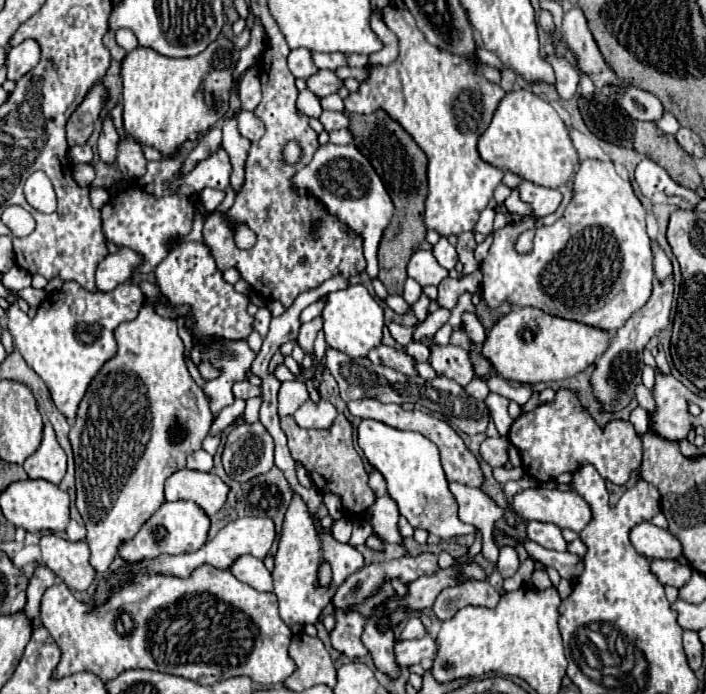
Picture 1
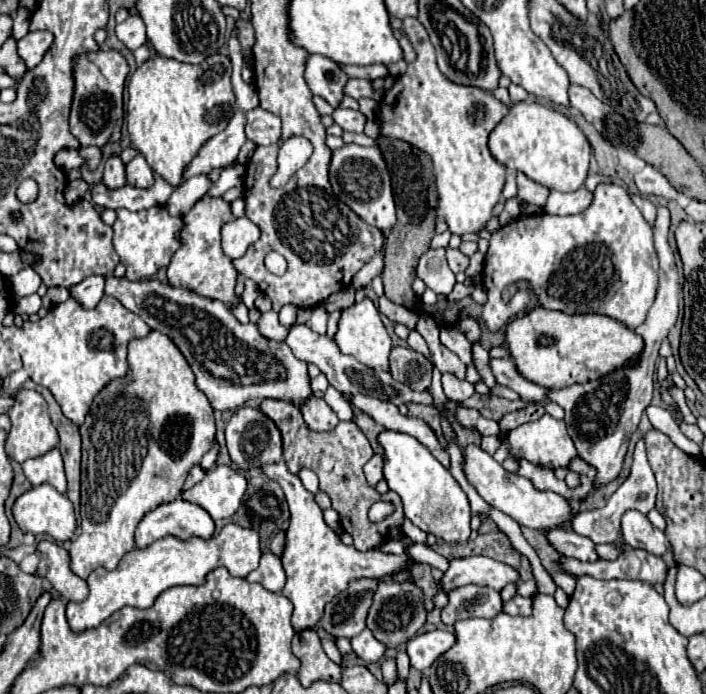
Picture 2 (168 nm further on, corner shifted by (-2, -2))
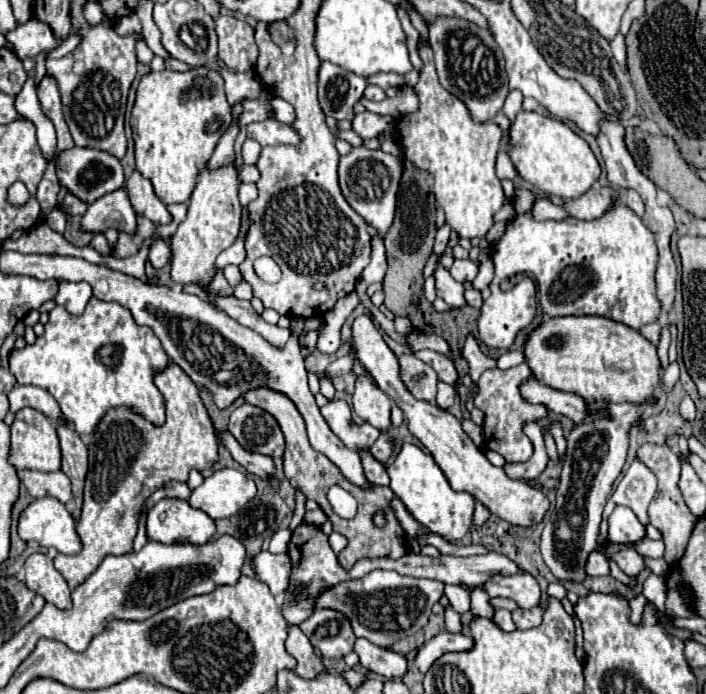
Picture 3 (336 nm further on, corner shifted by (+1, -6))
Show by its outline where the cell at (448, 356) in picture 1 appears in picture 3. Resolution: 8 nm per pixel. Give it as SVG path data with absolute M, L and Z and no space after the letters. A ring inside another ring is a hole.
M430 349L416 351L416 357L422 359L424 363L428 363L428 365L438 373L438 379L440 379L440 381L444 381L444 383L448 383L448 385L456 385L458 373L456 373L454 363L452 363L448 357L440 355L440 353L436 353L436 351L430 351Z

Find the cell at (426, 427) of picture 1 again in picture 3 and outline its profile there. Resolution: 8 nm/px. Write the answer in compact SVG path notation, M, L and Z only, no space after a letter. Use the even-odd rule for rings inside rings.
M366 375L356 379L356 389L352 395L354 411L358 417L368 421L370 425L386 431L390 427L390 407L392 401L386 393L382 393L376 383Z

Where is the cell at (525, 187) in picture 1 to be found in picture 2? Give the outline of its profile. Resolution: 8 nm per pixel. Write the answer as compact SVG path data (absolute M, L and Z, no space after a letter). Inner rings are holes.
M581 187L579 191L573 191L573 193L551 191L551 195L545 203L545 211L553 213L553 215L583 213L591 205L591 199L593 199L593 193L587 191L585 187Z

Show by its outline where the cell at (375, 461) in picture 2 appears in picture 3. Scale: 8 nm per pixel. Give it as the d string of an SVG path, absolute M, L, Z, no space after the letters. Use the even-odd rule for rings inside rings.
M384 431L384 433L378 437L378 441L370 447L370 453L374 455L376 461L380 461L382 465L386 465L388 457L390 457L390 453L392 453L392 439L388 437L386 431Z

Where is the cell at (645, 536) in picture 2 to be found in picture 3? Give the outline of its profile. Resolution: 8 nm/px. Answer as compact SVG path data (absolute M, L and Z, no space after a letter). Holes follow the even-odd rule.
M620 505L608 517L608 537L612 543L636 543L646 537L646 529L632 509Z

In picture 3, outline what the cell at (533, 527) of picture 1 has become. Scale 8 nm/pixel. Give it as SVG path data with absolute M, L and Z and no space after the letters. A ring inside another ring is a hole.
M592 551L586 559L586 573L588 575L608 575L608 561L604 559L604 553L600 551Z

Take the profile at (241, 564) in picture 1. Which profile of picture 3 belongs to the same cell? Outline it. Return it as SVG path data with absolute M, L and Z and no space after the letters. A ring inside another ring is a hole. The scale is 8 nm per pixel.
M262 551L254 557L252 567L256 571L256 579L264 581L272 595L280 595L288 589L288 575L290 575L290 563L288 563L288 555L280 553L274 555L270 551Z

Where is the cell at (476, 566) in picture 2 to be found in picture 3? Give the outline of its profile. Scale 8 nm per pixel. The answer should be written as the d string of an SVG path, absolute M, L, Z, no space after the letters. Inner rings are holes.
M530 573L516 575L494 575L484 585L480 585L490 597L514 599L522 609L530 609L540 601L540 587Z

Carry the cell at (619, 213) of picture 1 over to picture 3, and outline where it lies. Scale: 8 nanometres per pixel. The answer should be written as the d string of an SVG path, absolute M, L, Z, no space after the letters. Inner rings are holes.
M616 203L592 221L534 221L528 211L516 215L506 225L500 241L492 245L494 277L491 283L501 285L506 277L528 273L536 279L542 309L550 317L598 315L640 329L654 323L660 315L660 301L656 299L656 259L652 231L648 231L642 219L626 205Z

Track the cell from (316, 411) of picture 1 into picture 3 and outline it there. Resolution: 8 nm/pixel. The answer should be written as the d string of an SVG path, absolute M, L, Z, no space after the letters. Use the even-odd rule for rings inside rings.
M330 401L328 405L324 405L320 409L322 417L326 419L326 423L330 425L330 429L342 439L342 443L348 449L362 449L362 447L372 447L372 443L380 437L380 429L372 427L370 423L364 423L362 427L358 427L352 417L350 417L350 407L346 405L346 401Z

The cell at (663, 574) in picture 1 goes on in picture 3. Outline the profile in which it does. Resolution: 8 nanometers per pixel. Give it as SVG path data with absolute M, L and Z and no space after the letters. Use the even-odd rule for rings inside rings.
M624 549L624 551L616 553L616 555L614 555L614 561L616 561L618 567L620 567L626 575L630 575L630 577L638 577L638 575L646 569L644 557L638 555L638 553L632 551L632 549Z

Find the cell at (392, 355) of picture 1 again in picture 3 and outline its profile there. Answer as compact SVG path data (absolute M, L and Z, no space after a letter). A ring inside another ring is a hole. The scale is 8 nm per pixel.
M404 353L398 357L400 363L400 379L408 387L408 391L416 399L424 399L434 403L436 397L436 371L420 361L414 353Z

